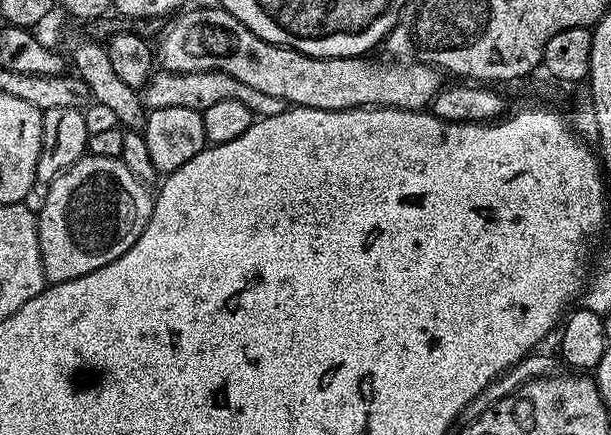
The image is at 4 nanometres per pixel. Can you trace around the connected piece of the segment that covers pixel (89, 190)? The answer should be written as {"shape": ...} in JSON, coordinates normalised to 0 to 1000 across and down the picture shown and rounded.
{"shape":[[[155,354],[136,359],[93,414],[80,421],[74,430],[75,457],[70,460],[69,476],[61,476],[59,483],[62,559],[77,651],[110,648],[129,639],[144,625],[157,625],[157,616],[170,616],[170,607],[183,607],[183,598],[203,589],[203,579],[209,579],[209,570],[216,570],[216,561],[229,552],[229,533],[236,533],[252,476],[247,439],[244,446],[237,434],[244,437],[198,368]]]}

